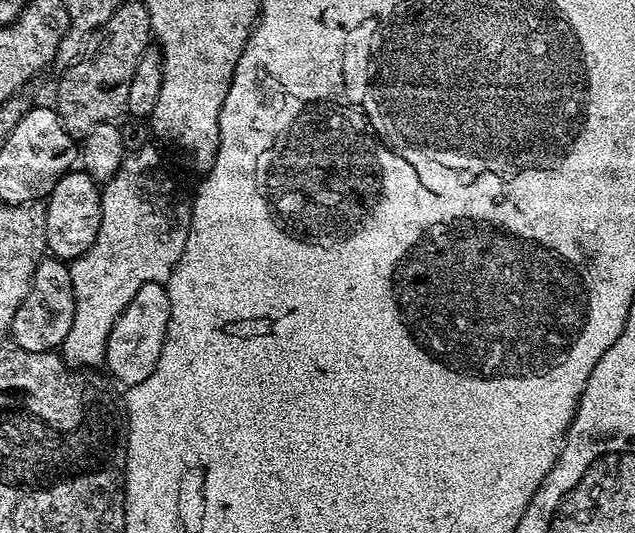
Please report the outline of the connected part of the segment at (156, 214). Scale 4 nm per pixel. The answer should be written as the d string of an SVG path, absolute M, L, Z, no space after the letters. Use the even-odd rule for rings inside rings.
M139 148L128 151L124 156L117 174L102 185L103 213L101 214L101 230L97 230L97 238L85 254L70 261L73 278L73 326L69 326L69 334L65 334L61 345L61 355L76 370L95 370L107 359L107 343L109 330L113 330L113 322L133 302L133 294L146 284L166 285L173 274L177 262L181 258L181 250L185 250L185 238L191 225L191 205L175 193L175 180L162 168L163 156L155 148Z

